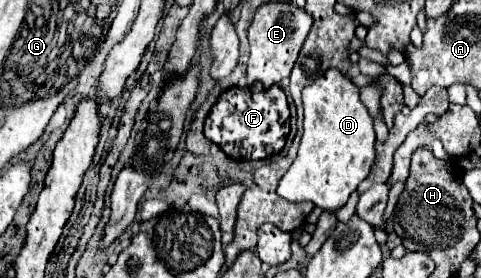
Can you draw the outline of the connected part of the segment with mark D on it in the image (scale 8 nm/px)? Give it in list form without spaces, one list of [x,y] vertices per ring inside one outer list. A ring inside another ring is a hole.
[[[326,71],[316,83],[304,87],[304,133],[298,147],[298,157],[294,159],[288,173],[280,179],[276,193],[286,201],[310,201],[324,211],[336,211],[346,205],[348,197],[356,191],[356,187],[368,177],[370,167],[374,165],[374,127],[368,109],[360,101],[360,89],[338,71]]]

